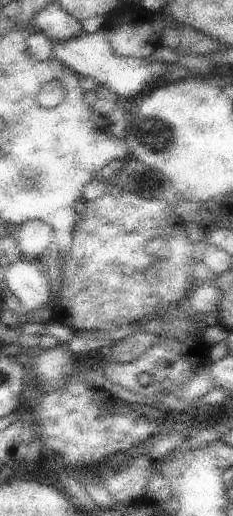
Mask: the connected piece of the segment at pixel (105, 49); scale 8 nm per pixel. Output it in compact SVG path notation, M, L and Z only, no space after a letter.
M100 28L92 34L82 33L62 42L52 43L53 58L70 68L82 78L94 79L98 84L111 88L121 98L121 102L132 105L156 84L165 79L164 63L145 63L145 58L137 56L120 56L113 51L105 31Z

